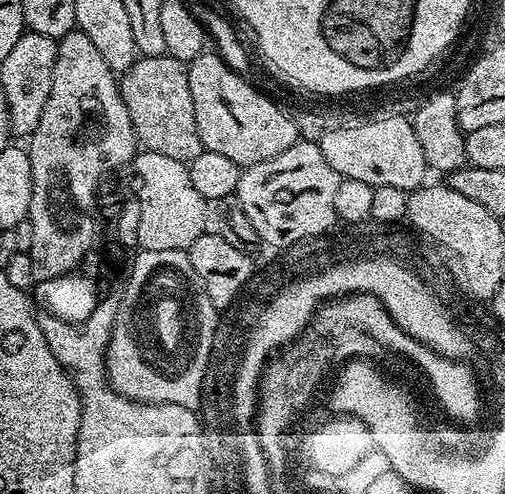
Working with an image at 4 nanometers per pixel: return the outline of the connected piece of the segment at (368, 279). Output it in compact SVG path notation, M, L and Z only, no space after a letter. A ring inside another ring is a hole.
M378 261L340 266L338 270L330 270L330 274L318 274L318 278L310 278L310 282L298 282L294 290L286 290L286 294L282 294L282 298L278 298L278 302L274 302L266 314L262 314L262 322L258 322L258 330L254 330L254 342L250 342L250 350L246 350L246 364L268 362L275 350L301 334L322 303L345 298L348 294L366 294L366 288L368 294L378 292L378 299L406 334L425 343L442 357L465 361L472 352L478 352L478 342L466 342L466 338L454 330L454 322L442 314L442 306L438 306L438 302L434 302L434 298L430 298L430 294L422 290L422 286L410 274L398 270L390 262Z

